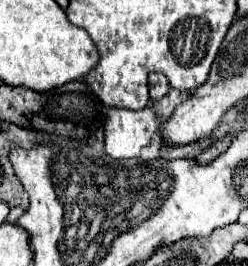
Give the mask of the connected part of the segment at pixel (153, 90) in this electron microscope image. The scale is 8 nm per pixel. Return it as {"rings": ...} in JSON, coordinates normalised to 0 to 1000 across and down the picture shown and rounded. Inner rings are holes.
{"rings":[[[605,274],[597,289],[597,350],[605,350],[605,372],[629,380],[645,365],[661,365],[677,350],[685,320],[677,320],[677,297],[645,274]]]}

